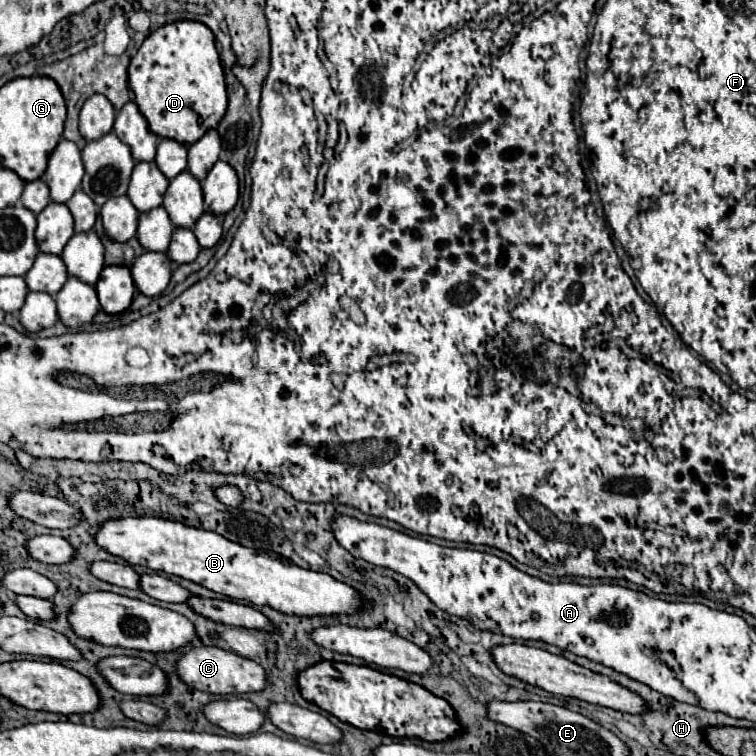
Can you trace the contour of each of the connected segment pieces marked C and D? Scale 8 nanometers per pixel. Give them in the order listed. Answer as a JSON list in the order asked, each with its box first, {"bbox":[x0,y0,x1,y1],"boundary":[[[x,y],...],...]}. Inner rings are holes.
[{"bbox":[178,647,270,695],"boundary":[[[194,647],[178,661],[178,675],[194,689],[218,695],[242,695],[248,691],[262,691],[270,685],[268,675],[260,663],[220,647]]]},{"bbox":[128,21,228,145],"boundary":[[[174,21],[152,31],[132,57],[128,77],[136,105],[158,137],[192,145],[226,113],[228,97],[216,39],[200,21]]]}]

